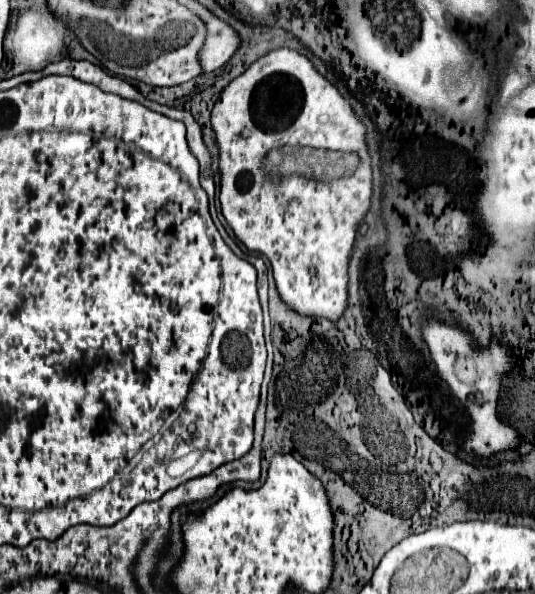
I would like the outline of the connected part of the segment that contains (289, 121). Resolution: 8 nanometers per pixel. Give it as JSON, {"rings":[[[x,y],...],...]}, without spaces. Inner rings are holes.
{"rings":[[[276,48],[260,56],[220,92],[212,108],[210,124],[220,150],[220,204],[228,226],[250,252],[264,254],[270,260],[276,290],[292,312],[306,318],[340,320],[342,312],[348,310],[348,264],[356,242],[356,228],[372,206],[372,160],[364,122],[356,116],[340,90],[322,76],[304,54],[292,48]],[[286,144],[358,152],[362,164],[346,182],[324,184],[310,182],[302,176],[292,176],[288,182],[272,182],[262,174],[260,162],[268,150]]]}

